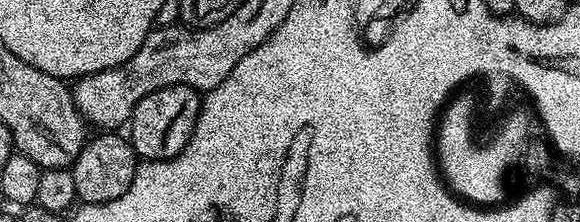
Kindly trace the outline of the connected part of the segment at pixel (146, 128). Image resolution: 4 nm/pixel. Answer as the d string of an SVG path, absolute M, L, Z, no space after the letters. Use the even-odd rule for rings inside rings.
M167 86L150 92L150 96L142 96L142 100L138 100L138 104L132 109L130 119L130 141L137 155L150 162L177 158L182 148L186 148L198 124L201 101L201 91L189 86Z

